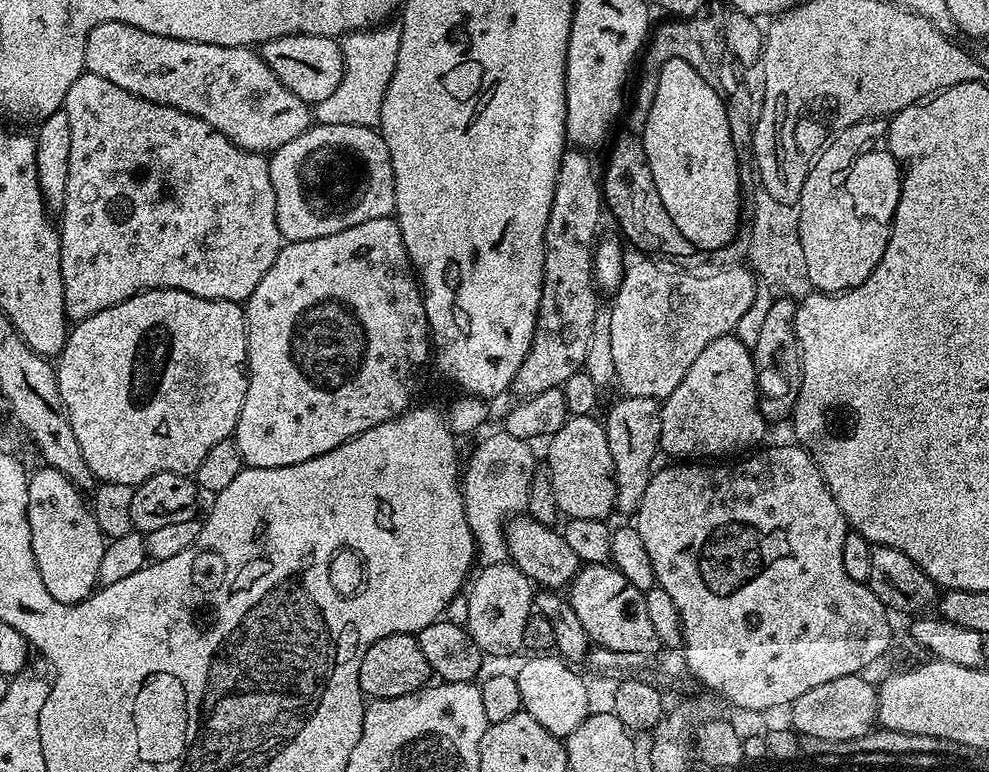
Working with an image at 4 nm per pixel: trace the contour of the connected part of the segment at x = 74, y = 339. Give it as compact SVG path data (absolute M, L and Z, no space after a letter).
M173 288L147 289L139 292L137 296L126 298L90 318L79 321L69 331L68 340L54 364L58 390L68 411L70 426L74 426L74 438L78 438L82 458L86 458L86 466L90 466L97 481L105 484L122 482L133 486L146 482L146 478L159 472L173 472L183 476L195 474L198 466L202 466L202 458L206 458L206 454L210 454L210 450L214 450L218 442L229 439L235 433L236 423L242 414L242 402L246 402L247 366L248 320L244 316L244 308L235 300L198 298L194 294L186 294Z

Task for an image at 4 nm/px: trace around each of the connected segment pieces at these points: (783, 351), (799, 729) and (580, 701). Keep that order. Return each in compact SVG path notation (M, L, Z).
M775 299L763 320L762 334L759 335L757 346L751 349L760 412L768 422L787 421L798 402L802 370L800 344L796 340L796 305L797 301L794 299Z
M860 674L834 678L834 682L826 682L823 686L814 686L814 690L806 690L802 698L798 698L790 705L791 727L801 737L829 739L832 743L842 743L871 732L878 724L876 714L878 688L875 683L871 684L870 681L863 680L864 678Z
M532 654L529 660L515 673L518 690L522 694L523 711L534 718L550 734L567 738L590 715L588 708L588 688L580 676L575 676L573 669L556 654Z

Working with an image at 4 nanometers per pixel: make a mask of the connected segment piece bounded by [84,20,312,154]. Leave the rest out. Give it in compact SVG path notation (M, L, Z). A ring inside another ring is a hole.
M115 20L102 22L88 32L84 43L84 66L87 71L98 74L98 78L106 78L106 82L114 82L114 86L122 86L122 90L130 94L202 118L223 136L230 138L237 148L250 152L266 154L276 151L312 124L311 107L284 86L259 53L249 47L222 47L174 39L150 34L138 26Z

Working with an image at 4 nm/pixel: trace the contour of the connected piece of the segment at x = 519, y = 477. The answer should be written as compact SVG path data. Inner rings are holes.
M497 430L473 450L468 464L466 462L461 492L464 496L467 525L470 526L476 542L477 563L481 567L507 561L505 524L527 509L531 484L538 472L531 448L533 447L527 441Z

